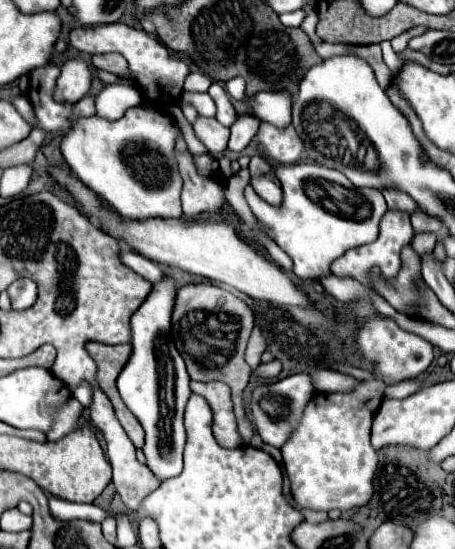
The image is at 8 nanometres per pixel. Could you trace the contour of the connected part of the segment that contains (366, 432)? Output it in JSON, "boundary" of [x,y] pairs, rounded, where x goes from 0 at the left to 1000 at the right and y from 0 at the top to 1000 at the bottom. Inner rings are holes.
{"boundary":[[[809,692],[774,714],[695,718],[637,801],[620,812],[620,838],[633,860],[646,911],[659,925],[769,929],[809,918],[818,874],[831,849],[826,820],[813,809],[813,776],[844,725],[844,696]]]}

